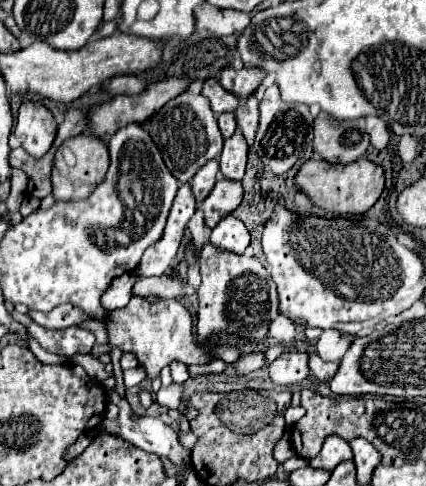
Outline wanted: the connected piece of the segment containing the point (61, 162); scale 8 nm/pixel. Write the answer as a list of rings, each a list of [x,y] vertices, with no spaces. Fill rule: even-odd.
[[[83,134],[83,136],[75,136],[71,140],[65,140],[63,146],[57,150],[53,176],[51,176],[55,200],[59,200],[59,202],[85,200],[103,182],[107,170],[109,170],[109,148],[101,138]]]

